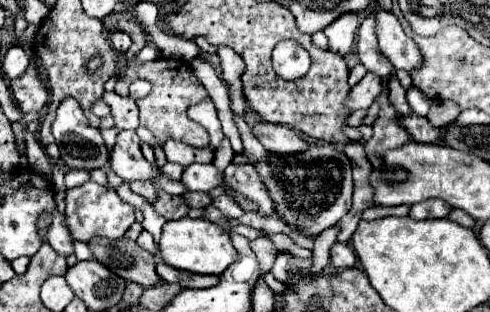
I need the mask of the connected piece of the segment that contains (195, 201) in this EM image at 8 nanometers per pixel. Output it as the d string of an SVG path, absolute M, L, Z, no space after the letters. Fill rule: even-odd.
M188 193L188 195L184 195L184 199L186 199L186 203L190 207L206 207L206 205L210 205L210 195L208 193Z

